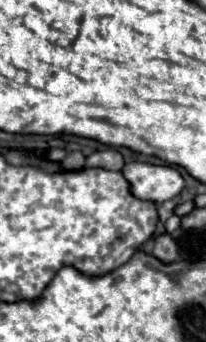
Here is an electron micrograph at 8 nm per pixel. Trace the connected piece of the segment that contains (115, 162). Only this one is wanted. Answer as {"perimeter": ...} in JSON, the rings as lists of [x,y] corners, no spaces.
{"perimeter":[[[101,150],[101,152],[93,152],[87,162],[85,168],[105,168],[105,170],[121,170],[123,168],[123,156],[117,150]]]}

